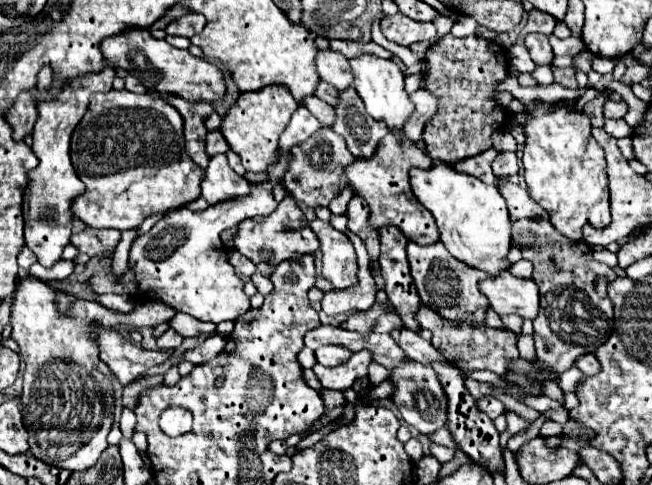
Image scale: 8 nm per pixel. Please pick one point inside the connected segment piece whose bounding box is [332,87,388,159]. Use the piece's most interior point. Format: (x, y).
(363, 135)

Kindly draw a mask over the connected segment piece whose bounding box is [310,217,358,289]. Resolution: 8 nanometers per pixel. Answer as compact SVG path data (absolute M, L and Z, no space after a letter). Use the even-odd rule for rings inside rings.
M314 217L310 221L312 231L320 239L320 251L322 251L322 275L336 287L346 289L356 285L356 251L350 243L350 239L336 231L330 223L320 221Z

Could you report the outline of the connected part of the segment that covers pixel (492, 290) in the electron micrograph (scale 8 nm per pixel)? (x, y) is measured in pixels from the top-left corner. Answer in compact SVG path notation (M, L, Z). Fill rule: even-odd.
M506 271L494 279L482 281L480 289L498 315L514 313L524 319L536 319L538 315L540 297L538 285L532 279L518 279Z

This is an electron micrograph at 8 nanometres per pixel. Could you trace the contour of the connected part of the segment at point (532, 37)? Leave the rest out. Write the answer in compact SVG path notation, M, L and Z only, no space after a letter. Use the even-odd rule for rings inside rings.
M530 33L530 35L526 35L524 43L526 43L526 47L528 47L530 57L532 57L534 63L538 63L538 65L550 65L552 63L554 53L552 53L552 47L550 47L546 35Z

